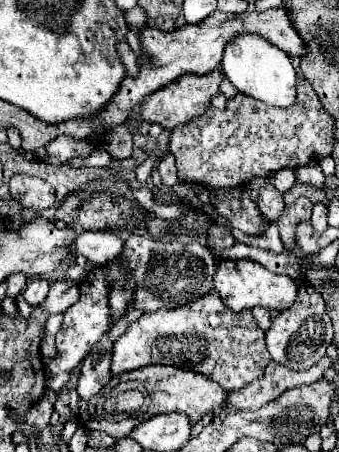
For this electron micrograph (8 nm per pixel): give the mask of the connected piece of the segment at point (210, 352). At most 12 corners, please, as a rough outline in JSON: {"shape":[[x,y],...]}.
{"shape":[[219,293],[145,313],[111,375],[165,363],[235,391],[271,355],[251,311]]}

